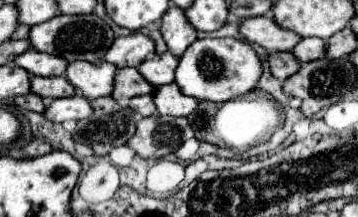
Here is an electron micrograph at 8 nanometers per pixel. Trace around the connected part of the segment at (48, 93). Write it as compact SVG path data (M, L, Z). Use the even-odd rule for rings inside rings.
M32 77L30 91L40 95L42 99L58 99L58 97L72 97L76 89L66 81L66 77Z

